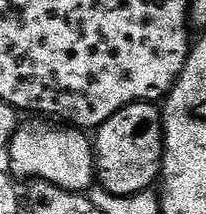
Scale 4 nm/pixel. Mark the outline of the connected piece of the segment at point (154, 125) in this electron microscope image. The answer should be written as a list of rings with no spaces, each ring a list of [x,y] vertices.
[[[133,102],[120,112],[116,112],[103,126],[97,127],[98,139],[93,139],[94,160],[96,163],[96,182],[101,189],[128,196],[129,194],[141,194],[149,191],[150,186],[159,181],[162,173],[162,152],[164,149],[164,135],[162,133],[163,111],[152,102]]]

